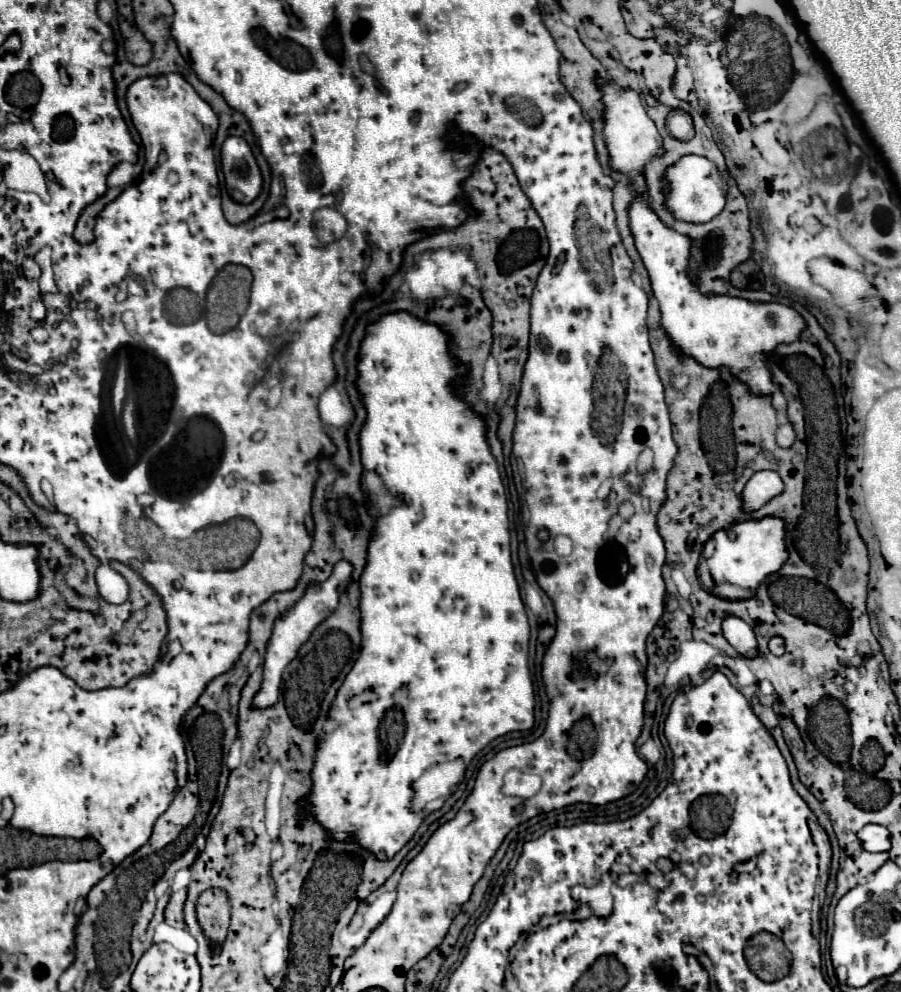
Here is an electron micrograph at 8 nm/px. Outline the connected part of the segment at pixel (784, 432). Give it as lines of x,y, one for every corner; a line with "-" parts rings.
777,428
777,444
781,448
791,448
793,442
795,442
793,428

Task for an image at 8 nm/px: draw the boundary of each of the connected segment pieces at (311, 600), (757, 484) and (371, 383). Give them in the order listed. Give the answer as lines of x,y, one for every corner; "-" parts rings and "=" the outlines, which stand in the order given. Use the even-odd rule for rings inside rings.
341,560
334,566
331,576
324,582
319,584
311,584
303,596
303,600
299,600
283,620
275,622
273,628
273,636
271,642
267,646
267,656
265,656
265,666
263,666
263,686
255,696
255,706
259,708
267,708
273,706
279,698
279,686
281,686
281,674
285,670
285,666
297,656
297,648
301,648
301,644
305,644
305,640
309,640
313,628
317,628
317,624
321,624
325,618
331,616
331,612
337,608
339,604
339,596
345,592
345,586
349,584
349,578
353,574
353,564
351,562
=
772,470
755,473
745,485
741,494
743,510
755,512
761,506
765,506
771,498
780,494
784,484
779,475
=
397,312
397,314
387,314
383,316
379,322
371,324
367,328
367,338
363,340
361,344
361,362
359,362
359,372
361,372
361,378
359,378
359,392
363,394
363,402
365,402
365,408
367,408
367,420
361,428
361,458
363,458
363,466
367,470
373,470
377,472
383,482
387,484
387,488
391,492
395,492
403,504
401,506
393,506
385,516
381,516
381,524
375,526
375,532
373,532
373,538
369,542
369,554
367,554
367,566
365,566
365,572
359,580
360,592
361,592
361,636
363,636
363,648
361,648
361,654
353,666
353,670
347,674
343,686
339,688
337,692
337,698
335,698
335,712
333,712
333,718
337,718
341,722
341,726
333,732
333,734
325,734
323,740
317,744
317,756
315,756
315,766
313,766
313,790
309,794
309,810
313,812
313,816
323,822
323,826
329,830
331,836
335,836
337,840
351,840
351,838
357,838
357,842
365,848
365,850
371,850
375,856
379,858
389,858
389,856
395,856
415,834
415,830
419,828
421,820
429,814
429,812
423,812
423,814
413,814
411,810
411,796
413,796
413,790
411,790
411,782
417,780
421,776
423,770
427,770
431,764
437,764
437,762
447,762
447,760
455,760
455,758
463,758
463,760
471,760
479,750
483,750
493,738
497,736
503,736
507,732
515,732
515,730
530,730
534,726
535,716
535,696
532,678
529,672
529,666
527,666
527,648
529,648
530,640
530,626
527,622
527,614
525,614
525,606
521,602
520,589
517,583
515,574
513,574
513,564
511,564
511,554
509,554
509,520
507,520
507,498
505,498
505,488
503,488
503,482
501,482
501,476
499,476
499,468
497,468
497,462
489,450
489,444
485,440
485,420
479,418
463,400
459,400
453,392
453,382
455,378
461,378
465,374
465,366
463,364
457,364
451,354
449,354
449,346
447,346
447,336
445,332
441,332
441,328
437,328
435,324
429,324
429,322
423,322
415,316
411,316
409,312
-
399,688
407,688
409,692
409,702
407,704
401,704
401,706
395,706
393,702
393,694
395,690
-
371,690
377,690
377,700
371,700
371,696
367,696

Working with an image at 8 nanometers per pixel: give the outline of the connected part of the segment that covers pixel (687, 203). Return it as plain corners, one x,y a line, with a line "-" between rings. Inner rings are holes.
695,154
681,156
677,164
669,166
665,170
665,208
681,220
681,222
691,222
691,224
703,224
715,218
723,208
725,208
725,180
721,178
719,182
719,170
717,166

